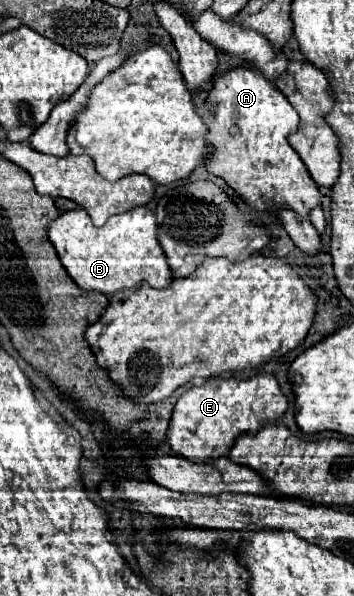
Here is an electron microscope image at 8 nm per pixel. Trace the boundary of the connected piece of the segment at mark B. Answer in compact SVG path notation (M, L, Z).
M146 206L116 214L100 228L92 224L84 208L62 212L50 222L48 236L66 272L82 290L98 290L112 296L118 290L136 290L142 282L152 288L166 288L172 282L168 260L158 244L156 218Z

